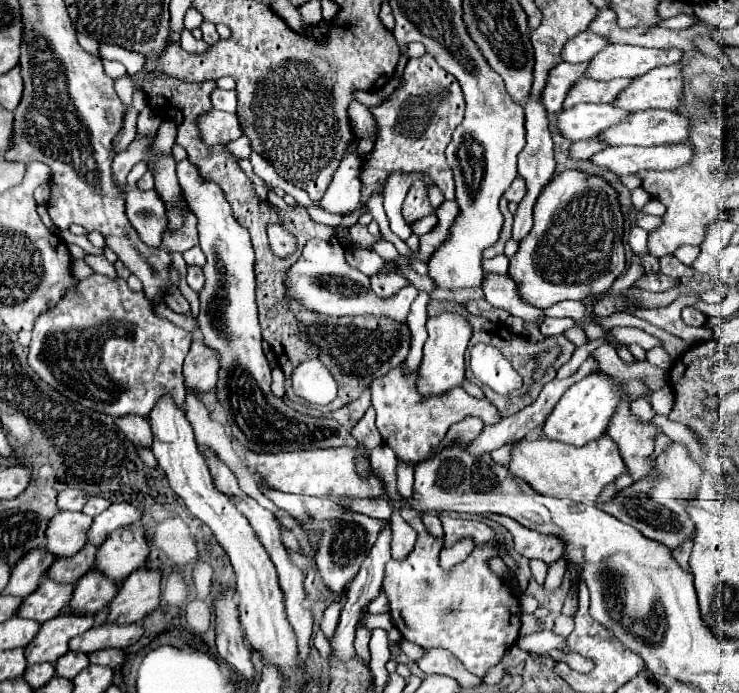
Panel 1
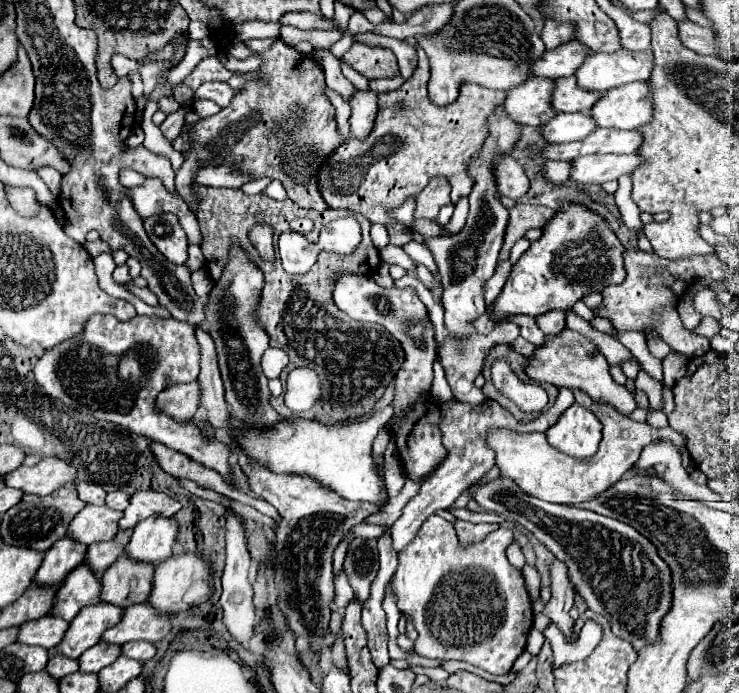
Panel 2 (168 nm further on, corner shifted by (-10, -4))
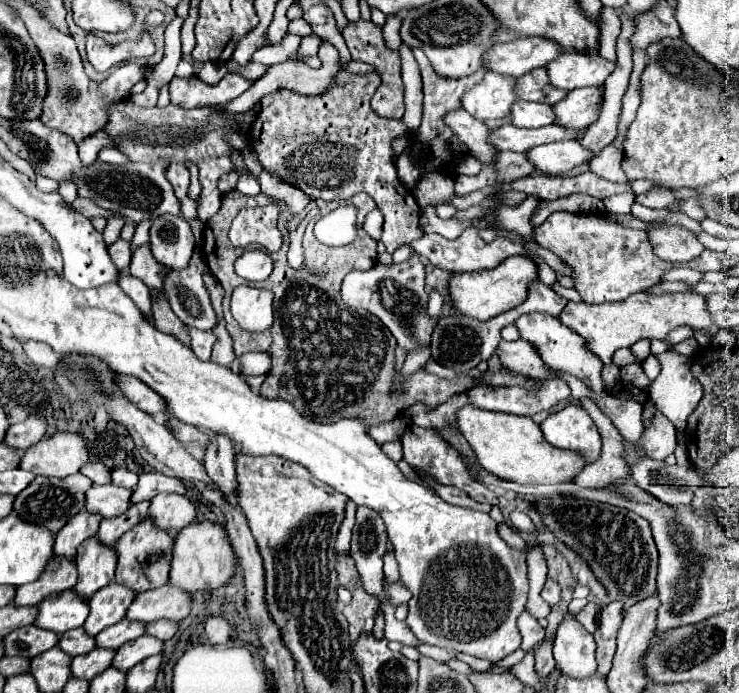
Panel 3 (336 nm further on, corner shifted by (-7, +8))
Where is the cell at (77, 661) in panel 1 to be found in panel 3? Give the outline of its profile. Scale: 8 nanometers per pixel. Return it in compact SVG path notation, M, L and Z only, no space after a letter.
M123 618L121 622L105 628L101 634L97 634L95 640L97 640L97 646L101 646L101 648L121 648L125 642L135 640L141 634L145 634L145 624Z

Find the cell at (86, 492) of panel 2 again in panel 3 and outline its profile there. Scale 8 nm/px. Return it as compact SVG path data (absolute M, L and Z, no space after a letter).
M89 462L89 464L85 464L83 468L81 468L81 472L85 474L85 476L89 476L91 480L93 480L93 484L109 484L111 482L111 472L109 472L109 468L105 466L105 464L101 464L101 462Z

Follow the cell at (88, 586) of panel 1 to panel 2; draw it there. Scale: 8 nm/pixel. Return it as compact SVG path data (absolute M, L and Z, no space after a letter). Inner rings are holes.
M120 556L102 574L102 594L100 600L106 604L116 604L122 610L128 606L146 602L152 588L154 566L146 562L134 562L128 556ZM138 590L138 596L136 596Z

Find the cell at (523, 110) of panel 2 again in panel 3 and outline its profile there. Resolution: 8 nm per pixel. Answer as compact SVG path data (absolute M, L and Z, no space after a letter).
M485 72L485 78L465 92L461 104L477 120L499 120L509 116L515 100L515 82L511 76Z

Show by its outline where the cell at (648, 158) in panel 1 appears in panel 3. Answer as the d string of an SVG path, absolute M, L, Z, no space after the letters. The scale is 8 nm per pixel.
M561 140L561 142L541 144L537 148L531 148L525 154L525 158L535 166L535 170L557 176L583 162L589 162L591 152L585 150L577 140L565 140L565 142Z

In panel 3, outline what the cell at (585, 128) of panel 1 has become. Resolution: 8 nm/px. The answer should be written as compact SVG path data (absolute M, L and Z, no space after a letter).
M517 100L511 108L509 120L517 128L541 128L541 126L553 124L555 116L553 116L553 110L549 104Z

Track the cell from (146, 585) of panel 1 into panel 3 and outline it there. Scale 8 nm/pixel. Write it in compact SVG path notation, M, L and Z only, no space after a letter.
M209 520L193 522L177 534L169 584L183 588L191 594L197 590L211 590L211 588L225 586L235 574L235 560L237 556L233 552L231 540L223 526L209 522Z

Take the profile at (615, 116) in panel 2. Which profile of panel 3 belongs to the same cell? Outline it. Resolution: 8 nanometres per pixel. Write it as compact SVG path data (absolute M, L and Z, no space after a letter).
M577 88L551 108L557 126L583 128L587 124L593 124L601 112L599 88Z

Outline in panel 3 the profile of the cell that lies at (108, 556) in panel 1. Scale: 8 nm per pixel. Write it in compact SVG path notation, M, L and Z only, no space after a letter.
M163 492L151 500L149 516L155 518L155 524L159 528L177 534L179 530L183 530L195 520L197 512L195 512L195 504L187 496Z

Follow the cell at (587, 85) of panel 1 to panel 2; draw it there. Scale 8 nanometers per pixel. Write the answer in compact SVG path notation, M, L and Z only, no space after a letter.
M576 76L556 80L556 90L552 94L552 106L556 112L588 112L604 92L582 92L576 88Z

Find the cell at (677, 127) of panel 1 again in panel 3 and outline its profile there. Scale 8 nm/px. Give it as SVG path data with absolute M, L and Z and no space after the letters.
M503 124L499 128L493 128L489 132L489 144L495 150L513 150L513 152L527 152L533 146L547 144L547 142L559 142L559 140L573 140L579 130L567 130L561 126L545 126L535 130L523 130L515 128L511 124Z

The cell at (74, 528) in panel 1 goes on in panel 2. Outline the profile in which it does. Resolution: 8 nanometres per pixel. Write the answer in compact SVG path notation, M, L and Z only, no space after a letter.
M86 506L78 512L76 520L72 520L72 528L68 528L68 536L78 544L98 544L108 542L118 532L118 520L122 512L106 508L106 506Z

